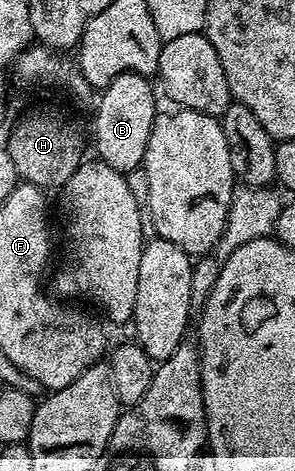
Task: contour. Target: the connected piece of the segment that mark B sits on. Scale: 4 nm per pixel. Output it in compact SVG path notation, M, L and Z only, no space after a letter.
M121 73L101 90L98 110L94 113L94 149L97 160L108 163L123 175L139 168L146 154L148 135L156 116L154 89L138 73Z

